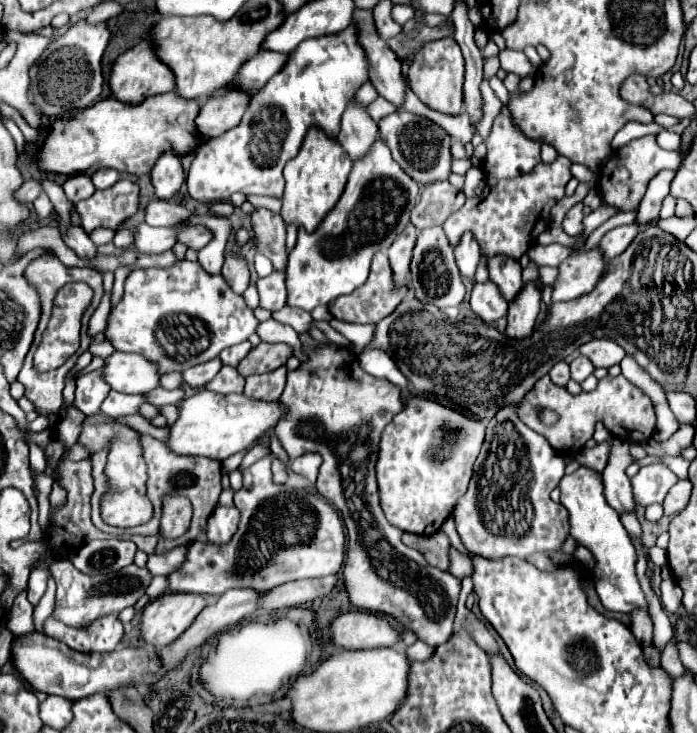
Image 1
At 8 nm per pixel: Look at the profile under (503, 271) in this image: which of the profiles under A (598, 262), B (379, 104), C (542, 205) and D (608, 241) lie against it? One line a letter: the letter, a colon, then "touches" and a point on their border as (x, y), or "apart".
A: apart
B: apart
C: touches (505, 256)
D: apart

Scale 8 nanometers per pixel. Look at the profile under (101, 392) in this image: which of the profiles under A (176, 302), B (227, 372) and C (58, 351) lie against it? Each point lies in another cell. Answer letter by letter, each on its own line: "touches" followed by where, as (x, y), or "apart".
A: apart
B: apart
C: apart

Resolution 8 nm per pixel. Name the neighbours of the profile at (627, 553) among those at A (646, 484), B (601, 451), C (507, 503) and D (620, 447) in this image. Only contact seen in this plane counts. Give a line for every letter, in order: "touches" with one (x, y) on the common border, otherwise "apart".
A: apart
B: touches (591, 469)
C: touches (568, 516)
D: touches (606, 498)

